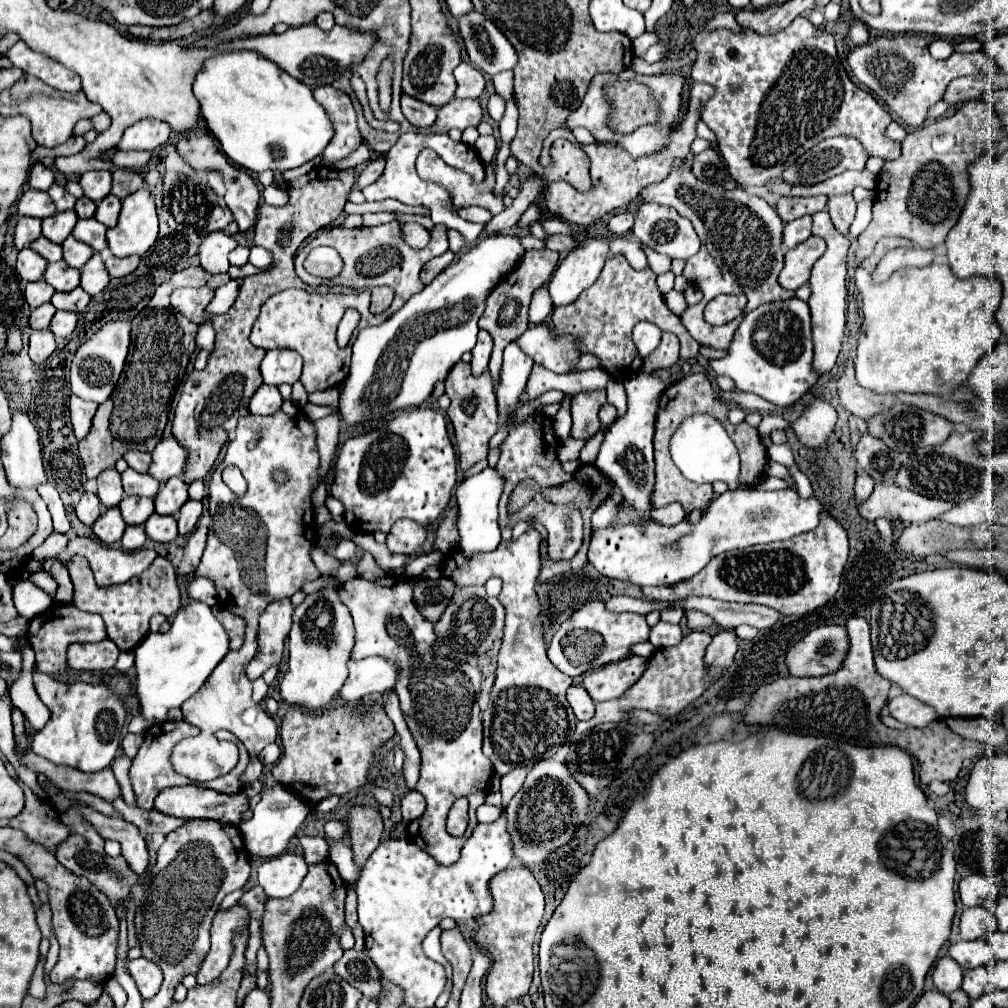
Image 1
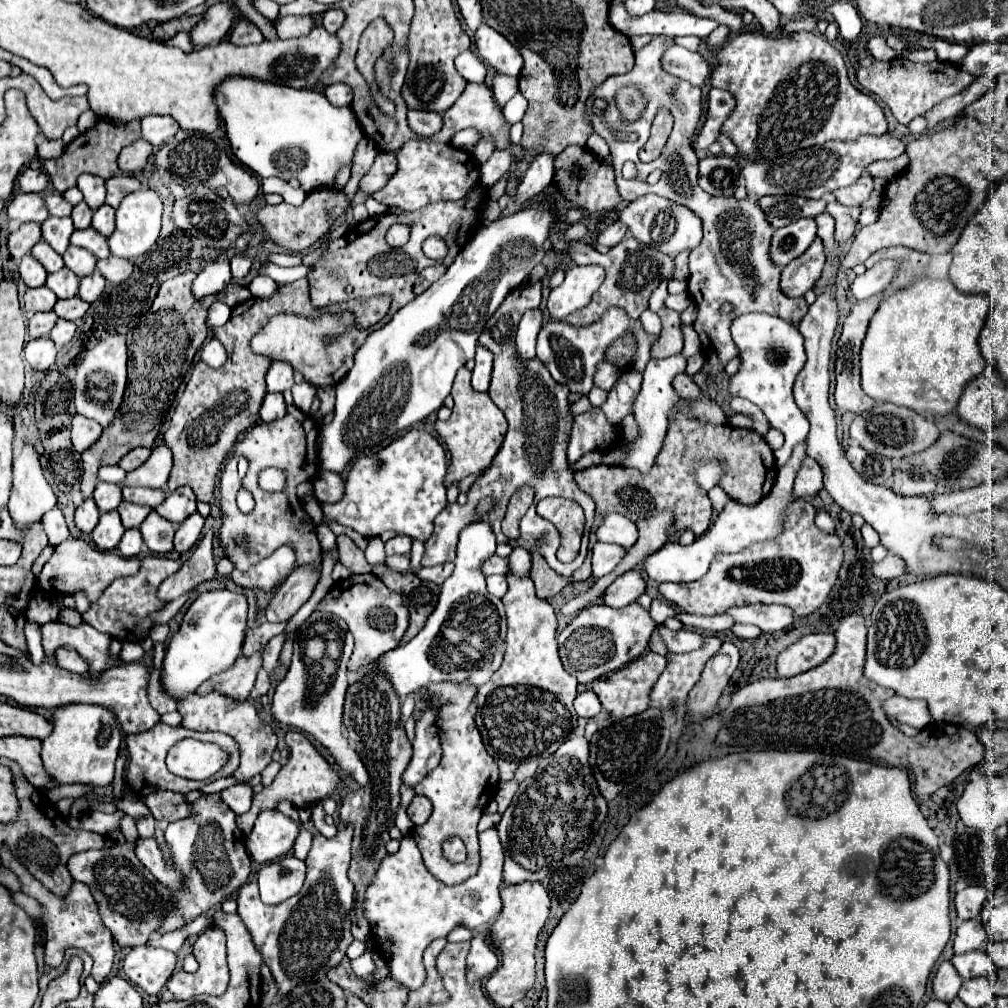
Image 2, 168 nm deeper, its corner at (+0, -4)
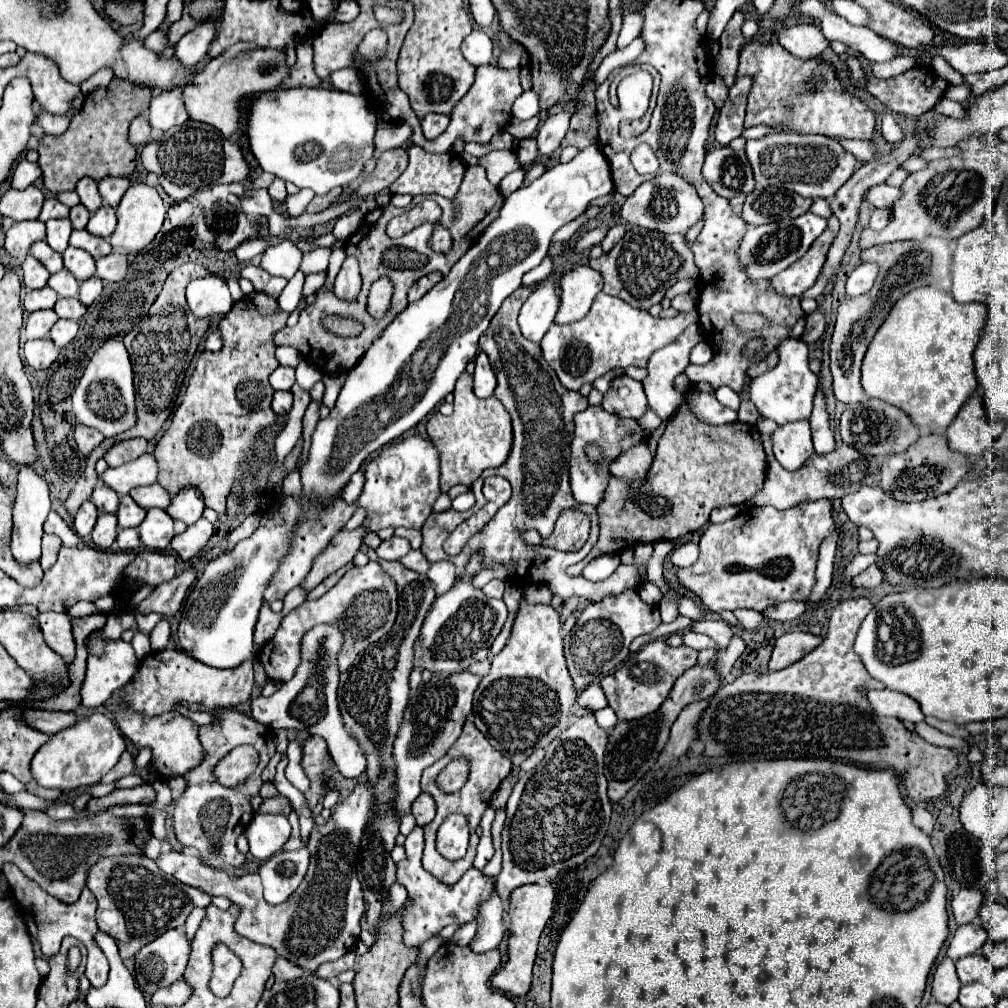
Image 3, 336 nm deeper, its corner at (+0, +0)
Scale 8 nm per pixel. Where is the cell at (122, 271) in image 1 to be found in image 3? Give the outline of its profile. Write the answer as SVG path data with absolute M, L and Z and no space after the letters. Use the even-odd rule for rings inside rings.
M111 252L105 258L97 260L97 276L107 282L121 282L127 274L127 256Z

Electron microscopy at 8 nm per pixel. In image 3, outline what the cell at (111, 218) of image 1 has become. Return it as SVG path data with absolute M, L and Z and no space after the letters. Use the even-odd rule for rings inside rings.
M103 204L97 212L91 214L91 220L89 220L89 224L87 224L87 230L89 230L91 234L95 234L95 236L109 238L109 236L113 234L113 230L115 230L115 224L117 224L117 220L115 220L115 210L113 210L111 206Z

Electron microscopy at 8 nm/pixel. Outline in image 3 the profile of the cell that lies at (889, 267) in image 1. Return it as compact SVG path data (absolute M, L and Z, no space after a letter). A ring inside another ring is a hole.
M861 264L847 278L847 296L861 296L869 292L879 274L877 264Z

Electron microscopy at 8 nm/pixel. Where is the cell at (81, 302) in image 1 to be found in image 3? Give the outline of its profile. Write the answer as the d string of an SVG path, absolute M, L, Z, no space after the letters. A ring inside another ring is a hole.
M59 298L55 308L59 318L69 318L69 320L79 320L83 314L85 314L85 304L77 298Z

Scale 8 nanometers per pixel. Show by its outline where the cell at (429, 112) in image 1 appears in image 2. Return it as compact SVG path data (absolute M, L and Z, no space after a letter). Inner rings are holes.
M409 110L407 114L409 118L409 126L417 136L423 138L431 138L433 134L439 132L439 128L443 126L443 118L437 112L419 112L419 110Z

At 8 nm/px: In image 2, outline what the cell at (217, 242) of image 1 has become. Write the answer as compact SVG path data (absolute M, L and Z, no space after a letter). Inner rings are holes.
M217 258L215 262L207 264L205 270L195 278L191 290L195 298L205 298L209 294L219 294L231 282L231 268L229 258Z

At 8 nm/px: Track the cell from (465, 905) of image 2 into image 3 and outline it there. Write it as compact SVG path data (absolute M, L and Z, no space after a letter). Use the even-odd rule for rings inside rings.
M415 826L403 844L407 856L405 860L397 862L397 884L405 886L409 894L409 904L401 910L401 924L403 924L403 942L407 948L419 948L431 936L441 932L449 924L469 924L479 916L479 904L489 900L495 890L495 878L485 876L481 870L469 868L463 878L449 886L439 882L421 866L421 850L423 850L423 828Z

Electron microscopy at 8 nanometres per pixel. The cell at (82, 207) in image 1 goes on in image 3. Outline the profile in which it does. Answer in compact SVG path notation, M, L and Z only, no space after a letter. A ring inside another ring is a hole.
M77 204L77 206L73 206L71 208L71 222L73 222L73 228L77 228L77 230L83 230L85 226L87 226L87 222L89 222L89 210L83 206L83 204Z

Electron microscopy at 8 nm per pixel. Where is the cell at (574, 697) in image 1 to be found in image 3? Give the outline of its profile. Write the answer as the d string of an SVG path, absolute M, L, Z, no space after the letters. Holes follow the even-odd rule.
M591 684L589 688L585 688L581 694L579 694L579 706L581 708L589 708L589 710L601 710L607 706L607 700L605 700L605 694L601 690L599 684Z

